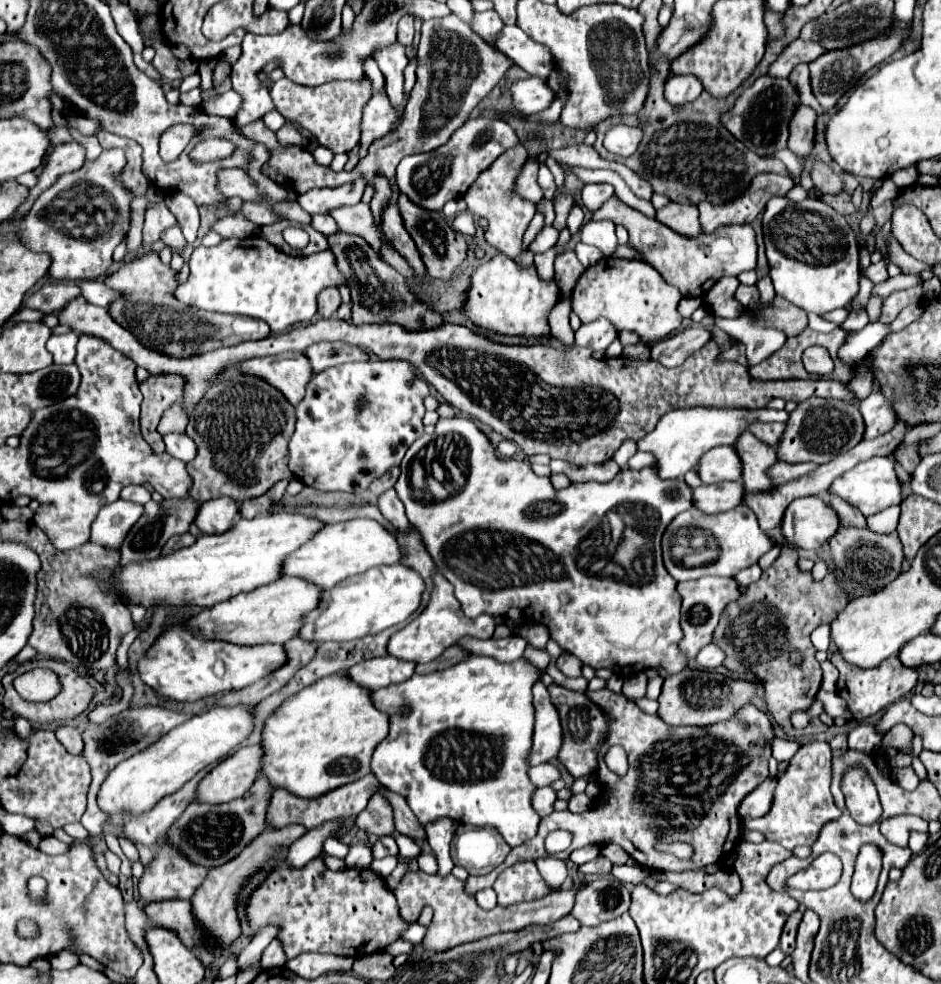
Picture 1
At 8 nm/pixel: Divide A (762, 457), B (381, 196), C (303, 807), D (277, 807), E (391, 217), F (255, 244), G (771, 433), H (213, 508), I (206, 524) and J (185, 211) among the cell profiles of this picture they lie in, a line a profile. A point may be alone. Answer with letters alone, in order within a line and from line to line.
A
B
C D
E
F
G
H I
J

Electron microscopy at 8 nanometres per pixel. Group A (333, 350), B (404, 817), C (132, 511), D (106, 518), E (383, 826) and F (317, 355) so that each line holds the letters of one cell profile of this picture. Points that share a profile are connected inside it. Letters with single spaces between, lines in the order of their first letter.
A F
B
C D
E

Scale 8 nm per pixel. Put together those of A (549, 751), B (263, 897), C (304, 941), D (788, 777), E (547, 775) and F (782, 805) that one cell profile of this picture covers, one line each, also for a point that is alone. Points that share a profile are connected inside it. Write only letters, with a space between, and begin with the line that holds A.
A
B C
D F
E

